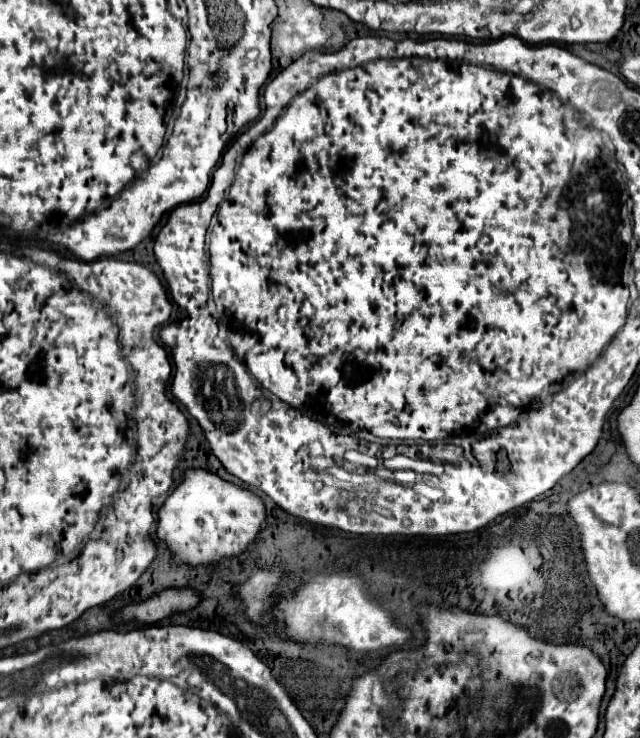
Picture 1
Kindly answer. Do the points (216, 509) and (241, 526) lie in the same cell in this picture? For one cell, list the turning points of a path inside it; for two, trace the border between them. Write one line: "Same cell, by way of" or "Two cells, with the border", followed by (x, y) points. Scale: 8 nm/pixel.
Same cell, by way of (228, 520)

